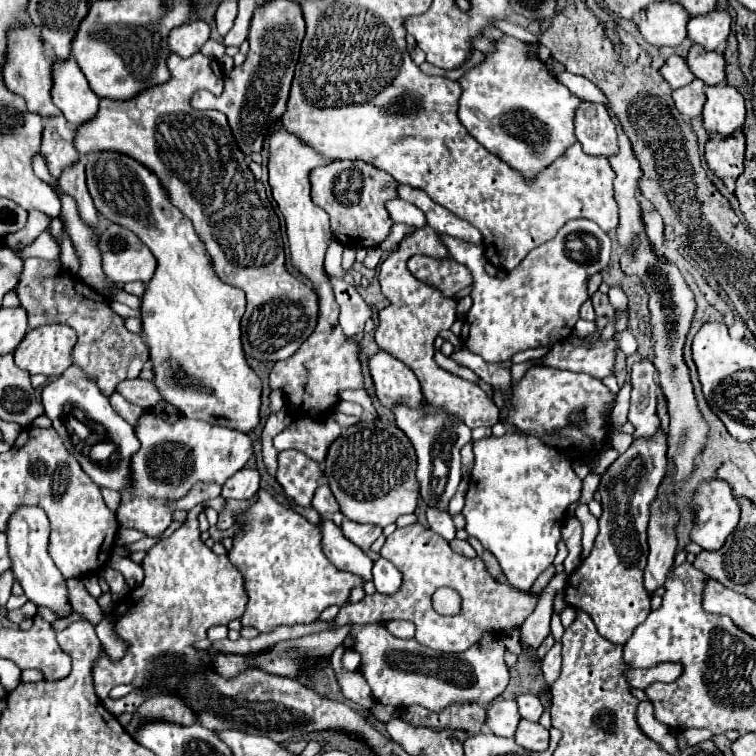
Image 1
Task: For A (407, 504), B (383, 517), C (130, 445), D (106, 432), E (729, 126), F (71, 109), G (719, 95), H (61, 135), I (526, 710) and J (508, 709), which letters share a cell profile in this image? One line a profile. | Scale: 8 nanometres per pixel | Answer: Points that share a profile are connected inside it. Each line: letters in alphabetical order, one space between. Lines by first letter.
A B
C D
E G
F
H
I
J

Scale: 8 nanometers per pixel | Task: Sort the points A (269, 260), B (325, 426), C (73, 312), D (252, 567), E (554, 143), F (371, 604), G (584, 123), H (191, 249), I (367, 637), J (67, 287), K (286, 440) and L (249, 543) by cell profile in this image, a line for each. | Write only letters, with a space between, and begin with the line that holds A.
A
B K
C J
D L
E
F
G
H
I

